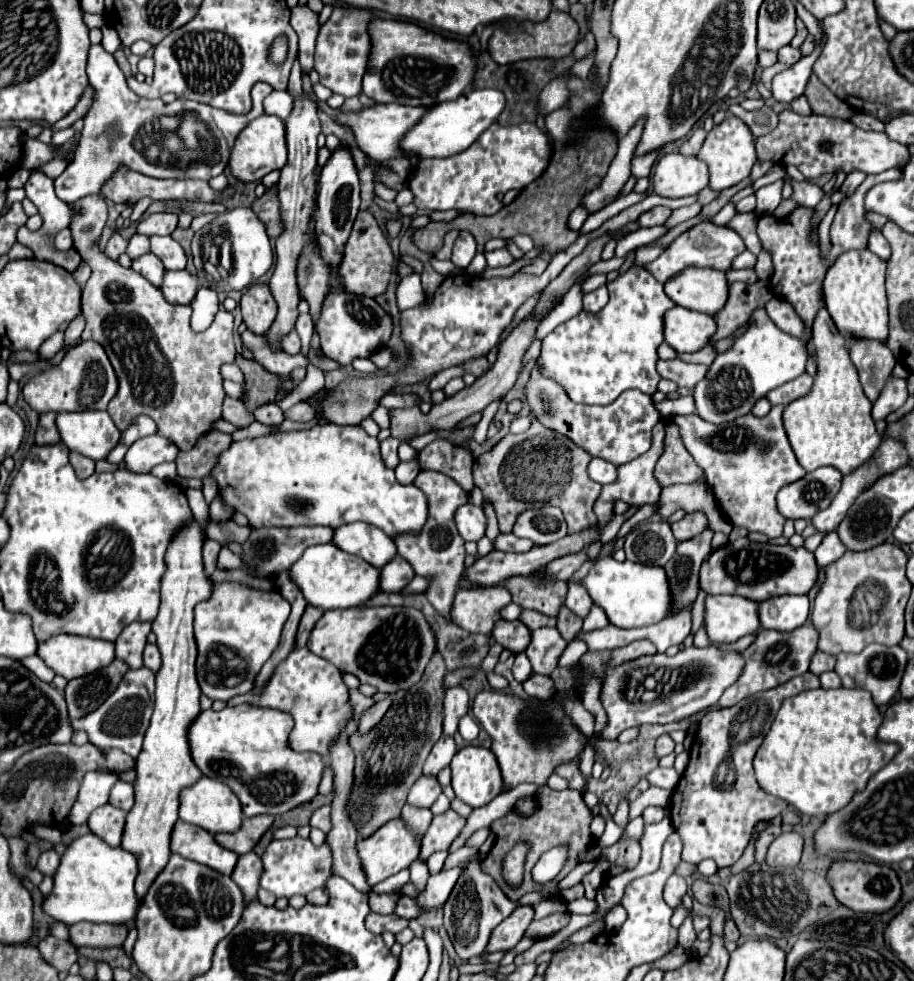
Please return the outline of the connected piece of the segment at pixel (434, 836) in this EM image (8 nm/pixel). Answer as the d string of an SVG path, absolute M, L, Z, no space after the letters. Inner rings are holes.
M446 810L444 814L434 816L430 822L430 828L422 840L422 852L420 852L418 860L426 862L434 852L448 850L450 844L454 842L454 838L464 828L464 824L466 824L466 819L460 814L456 814L454 810Z

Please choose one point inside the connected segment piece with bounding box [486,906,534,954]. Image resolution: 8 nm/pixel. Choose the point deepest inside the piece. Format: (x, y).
(508, 934)

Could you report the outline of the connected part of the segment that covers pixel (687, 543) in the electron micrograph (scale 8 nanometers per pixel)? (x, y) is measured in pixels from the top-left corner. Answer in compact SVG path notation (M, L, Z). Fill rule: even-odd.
M704 528L698 536L678 542L674 556L666 562L664 570L670 584L670 616L690 608L698 596L698 570L702 560L712 552L710 528Z

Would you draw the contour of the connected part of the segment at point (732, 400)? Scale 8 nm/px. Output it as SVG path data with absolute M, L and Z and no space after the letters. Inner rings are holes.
M756 308L750 314L748 330L736 340L732 348L718 354L708 368L704 380L694 386L696 414L712 424L724 424L738 416L744 416L752 406L766 396L766 392L798 378L806 370L808 348L800 338L782 332L766 314L764 308Z

